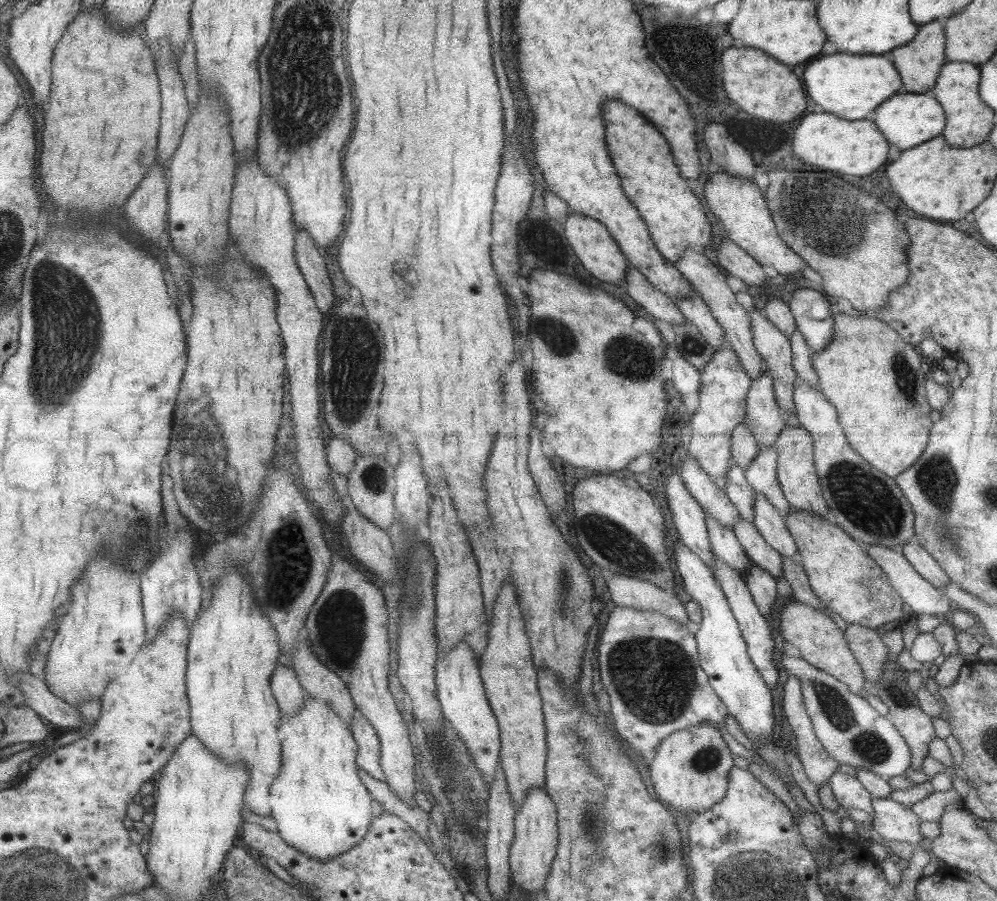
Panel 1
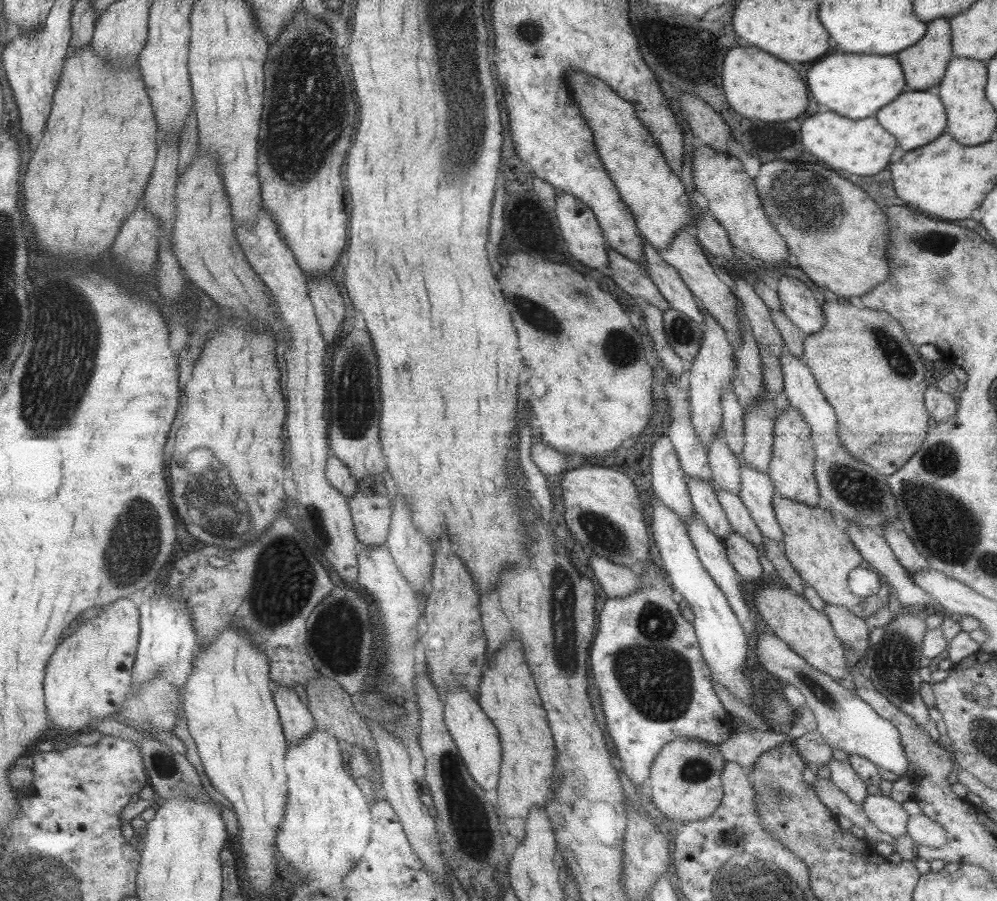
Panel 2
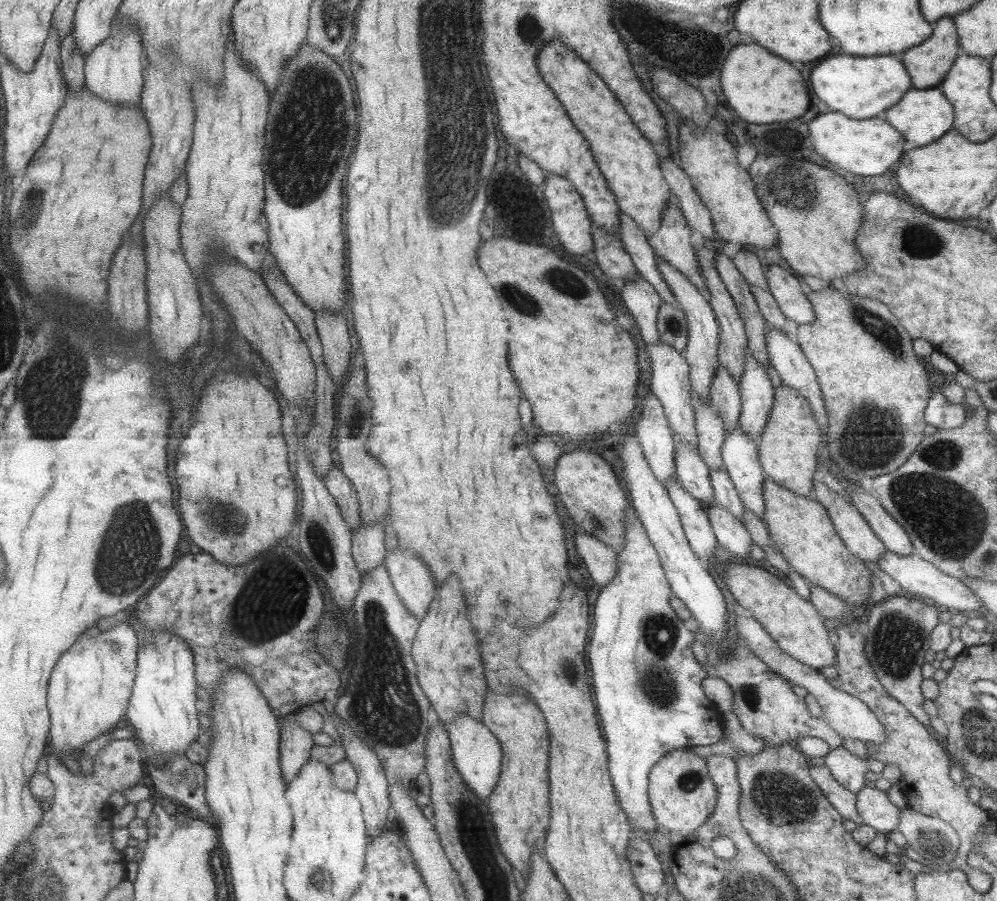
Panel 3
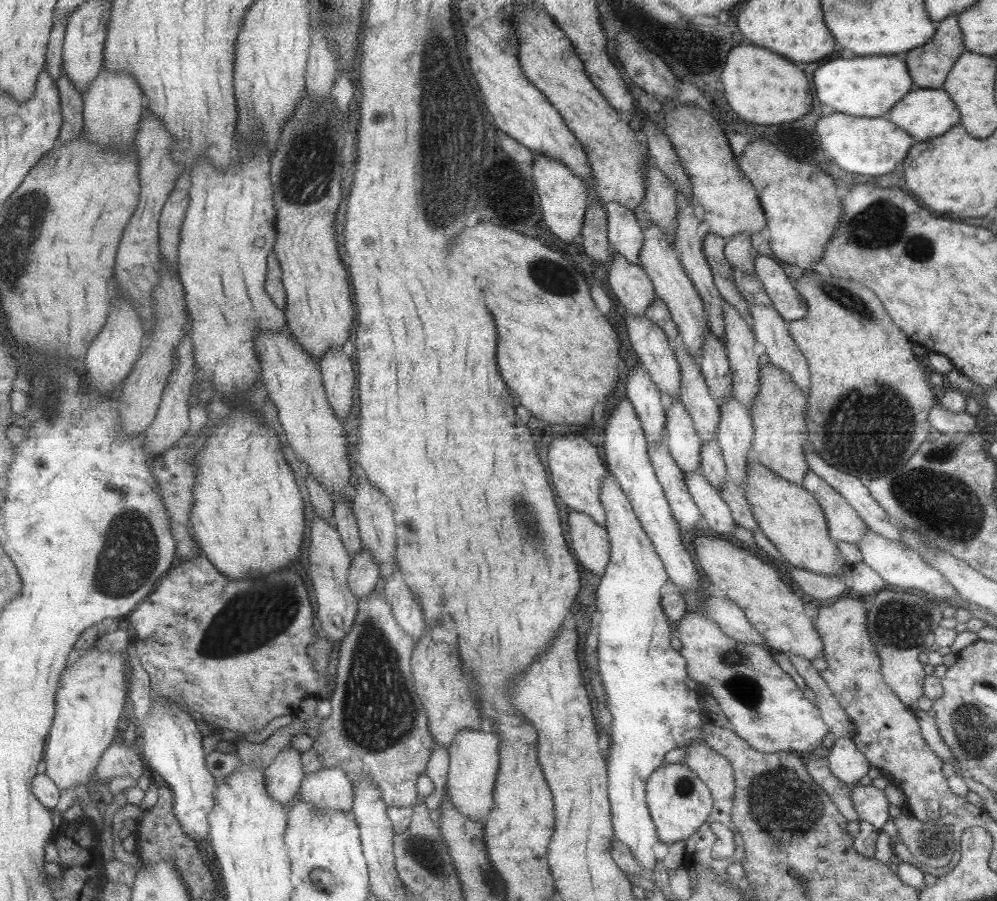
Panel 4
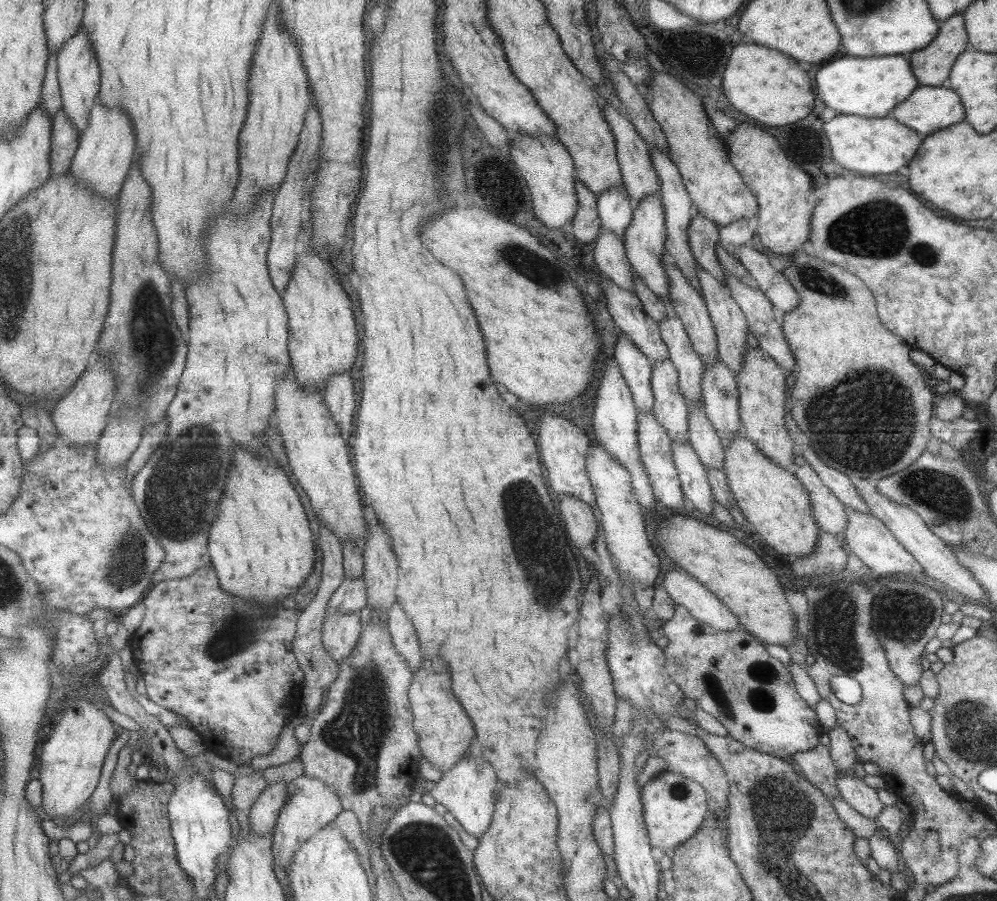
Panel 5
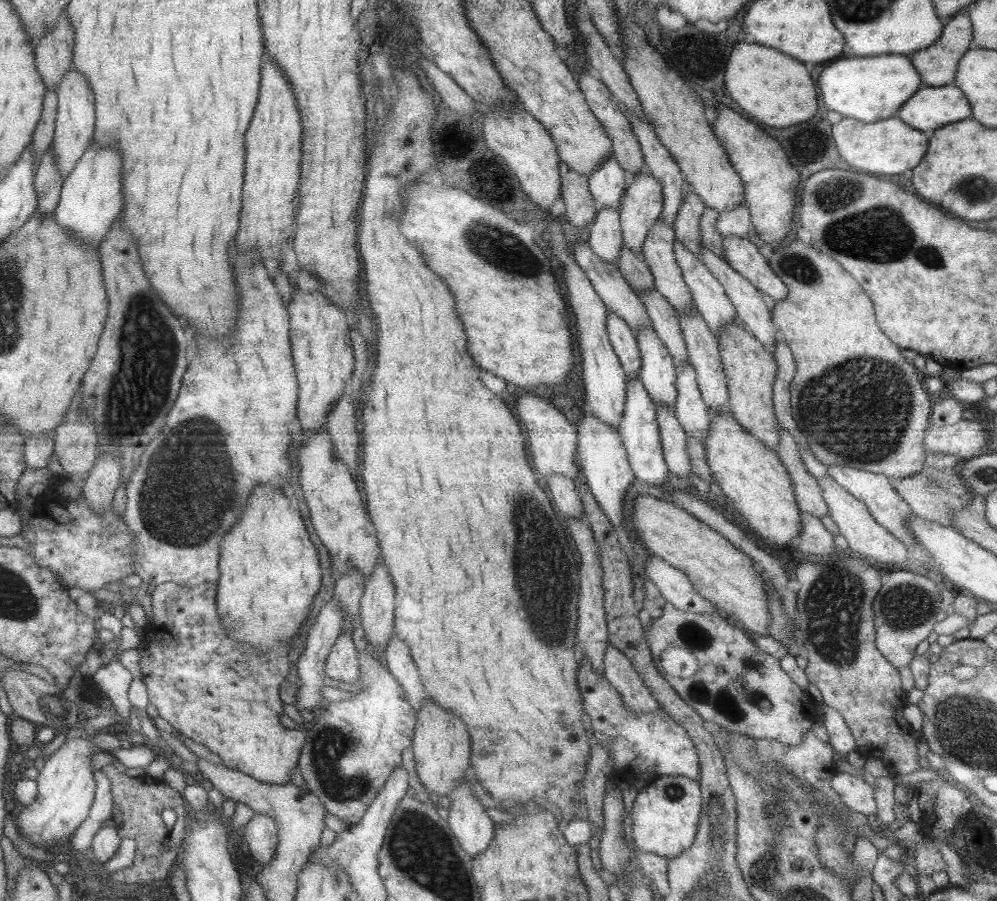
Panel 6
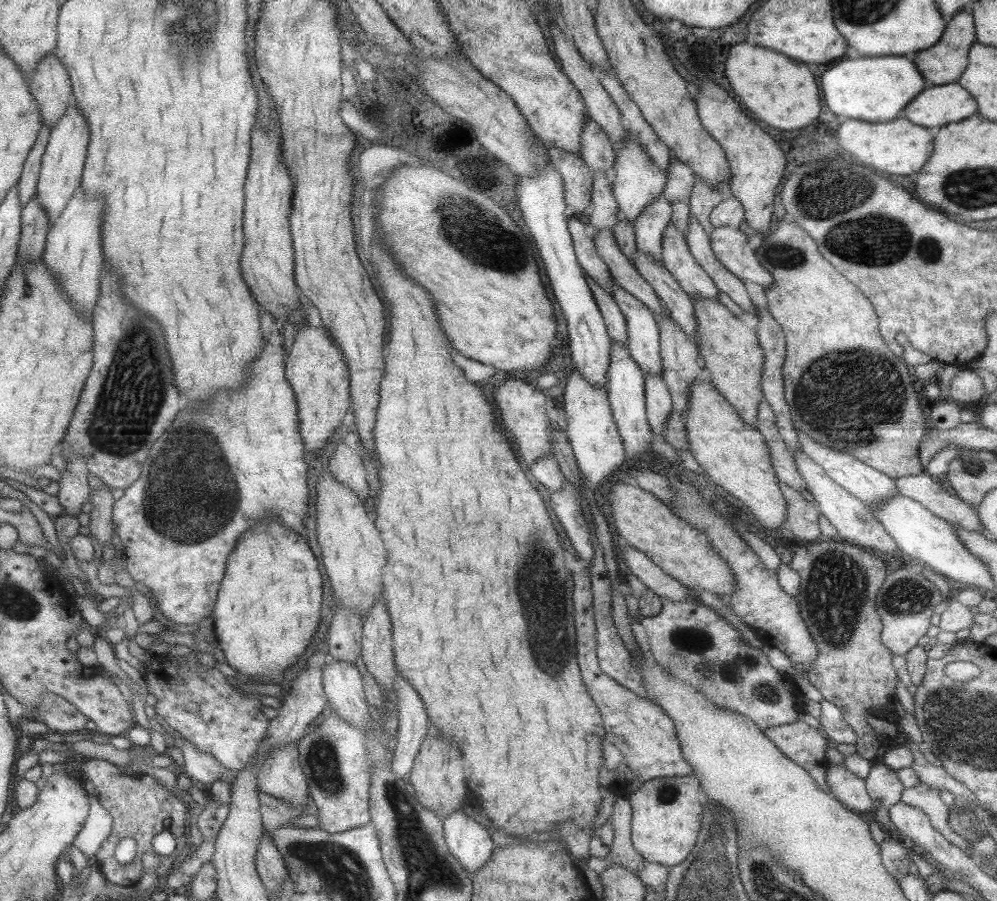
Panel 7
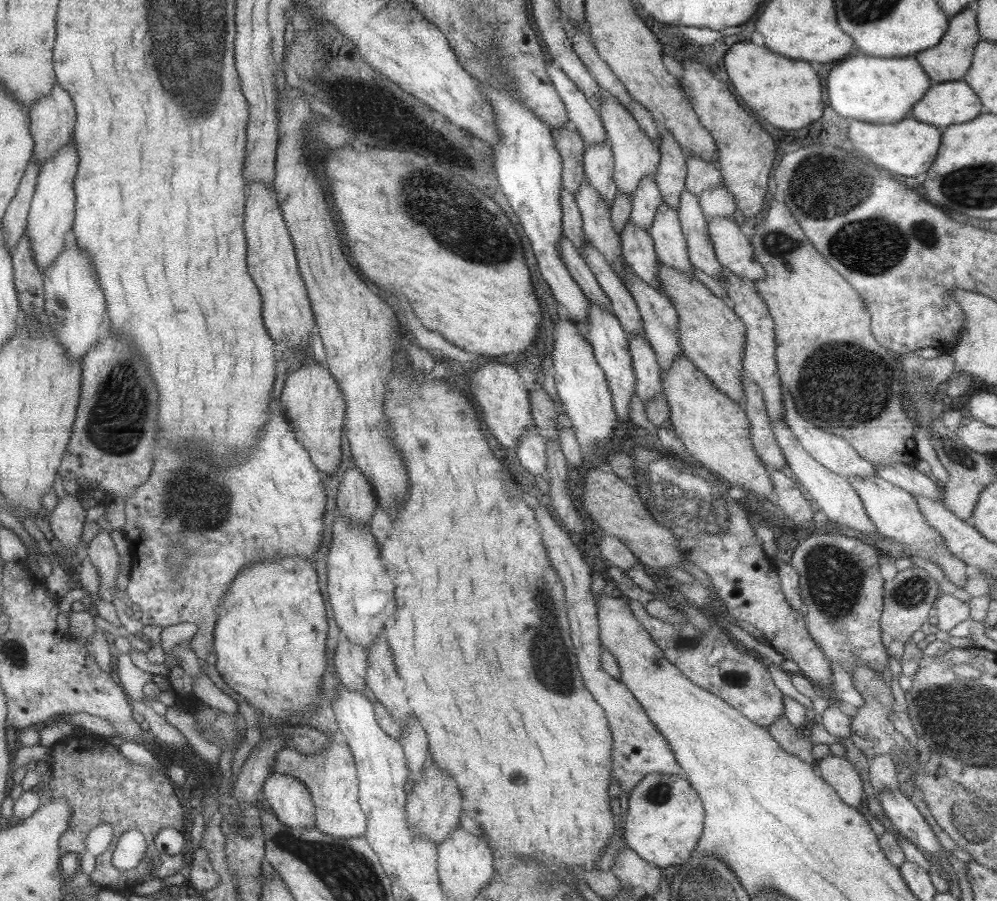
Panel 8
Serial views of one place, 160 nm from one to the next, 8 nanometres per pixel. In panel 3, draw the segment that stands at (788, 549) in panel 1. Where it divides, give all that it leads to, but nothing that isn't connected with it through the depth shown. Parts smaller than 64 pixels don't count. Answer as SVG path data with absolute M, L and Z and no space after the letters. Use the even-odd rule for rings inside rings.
M735 425L731 430L726 430L720 455L722 466L728 472L742 505L762 520L762 480L765 474L758 461L756 443L741 425Z

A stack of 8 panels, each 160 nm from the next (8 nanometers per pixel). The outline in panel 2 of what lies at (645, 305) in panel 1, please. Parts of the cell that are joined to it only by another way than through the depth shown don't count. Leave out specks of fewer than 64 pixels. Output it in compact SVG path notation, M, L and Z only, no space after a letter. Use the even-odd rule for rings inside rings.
M607 246L608 270L614 283L635 298L636 301L655 305L659 310L669 309L668 302L661 296L657 287L649 279L647 271L639 264L625 258L611 247Z

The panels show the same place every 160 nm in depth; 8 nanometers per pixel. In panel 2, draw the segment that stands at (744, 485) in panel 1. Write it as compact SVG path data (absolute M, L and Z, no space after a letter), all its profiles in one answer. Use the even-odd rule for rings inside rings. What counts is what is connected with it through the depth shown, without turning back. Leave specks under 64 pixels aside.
M713 437L706 446L706 459L715 486L738 496L738 457L730 451L724 441Z

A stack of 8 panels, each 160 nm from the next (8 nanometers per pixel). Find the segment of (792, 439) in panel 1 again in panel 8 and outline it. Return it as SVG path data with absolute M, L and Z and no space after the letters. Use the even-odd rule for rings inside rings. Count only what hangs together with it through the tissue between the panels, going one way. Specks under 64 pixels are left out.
M659 263L656 279L660 290L671 301L677 313L680 349L723 394L743 405L741 388L742 350L745 342L745 326L732 311L725 299L717 297L692 275Z

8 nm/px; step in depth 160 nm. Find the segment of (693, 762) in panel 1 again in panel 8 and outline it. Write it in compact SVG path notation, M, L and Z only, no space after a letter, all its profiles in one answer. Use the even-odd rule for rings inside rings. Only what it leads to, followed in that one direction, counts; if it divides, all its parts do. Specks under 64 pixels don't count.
M647 773L628 794L624 841L639 858L660 869L679 866L695 851L703 814L701 800L684 776Z

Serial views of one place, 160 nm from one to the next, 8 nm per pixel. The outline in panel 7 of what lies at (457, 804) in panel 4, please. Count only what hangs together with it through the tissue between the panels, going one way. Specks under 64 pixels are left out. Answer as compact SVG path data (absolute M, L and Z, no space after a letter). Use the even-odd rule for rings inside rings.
M461 810L455 811L455 813L442 820L442 833L450 856L455 858L459 866L462 866L463 870L469 875L485 866L485 863L496 850L496 845L491 841L484 825L467 817Z

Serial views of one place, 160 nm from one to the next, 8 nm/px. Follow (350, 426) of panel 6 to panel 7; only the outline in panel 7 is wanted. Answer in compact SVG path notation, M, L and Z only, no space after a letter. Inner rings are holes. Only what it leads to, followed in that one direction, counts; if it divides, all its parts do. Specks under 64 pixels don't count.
M343 437L340 438L328 460L327 471L335 482L351 489L353 494L369 504L369 487L365 481L365 467L361 463L361 457L343 442Z

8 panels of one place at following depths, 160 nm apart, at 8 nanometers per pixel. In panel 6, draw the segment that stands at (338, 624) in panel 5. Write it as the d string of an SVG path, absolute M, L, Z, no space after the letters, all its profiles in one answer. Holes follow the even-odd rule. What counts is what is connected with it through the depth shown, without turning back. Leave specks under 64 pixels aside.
M340 632L325 659L324 674L335 682L355 684L360 678L358 655L350 636L349 632Z

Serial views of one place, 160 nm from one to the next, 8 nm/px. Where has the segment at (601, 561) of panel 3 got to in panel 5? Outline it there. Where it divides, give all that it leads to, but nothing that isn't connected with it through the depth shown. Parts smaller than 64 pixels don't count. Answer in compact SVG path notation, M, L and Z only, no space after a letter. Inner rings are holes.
M558 495L560 519L571 546L576 552L593 548L596 538L597 522L591 506L569 495Z

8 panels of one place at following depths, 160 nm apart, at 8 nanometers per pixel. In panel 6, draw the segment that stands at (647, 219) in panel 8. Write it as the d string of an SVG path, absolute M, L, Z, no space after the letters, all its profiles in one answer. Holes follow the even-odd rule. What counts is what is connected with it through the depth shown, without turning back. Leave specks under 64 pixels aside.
M660 214L647 231L640 254L652 274L654 289L667 299L677 313L682 313L695 306L677 266L673 241L674 230L661 220Z

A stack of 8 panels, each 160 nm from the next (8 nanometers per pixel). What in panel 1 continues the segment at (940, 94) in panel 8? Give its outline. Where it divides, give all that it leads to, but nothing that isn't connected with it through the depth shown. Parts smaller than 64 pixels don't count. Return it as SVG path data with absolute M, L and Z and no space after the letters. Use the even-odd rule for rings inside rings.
M893 94L889 100L885 100L881 106L875 110L875 124L886 141L899 150L907 150L931 140L933 136L939 136L945 126L945 114L939 106L935 97L927 94Z

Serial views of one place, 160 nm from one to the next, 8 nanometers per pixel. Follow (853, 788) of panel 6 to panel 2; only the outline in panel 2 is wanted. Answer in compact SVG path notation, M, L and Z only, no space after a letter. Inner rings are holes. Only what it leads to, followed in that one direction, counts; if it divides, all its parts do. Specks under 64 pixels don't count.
M870 790L860 805L865 817L882 833L893 838L906 834L906 822L910 815L901 808L900 802L881 795L877 790Z

